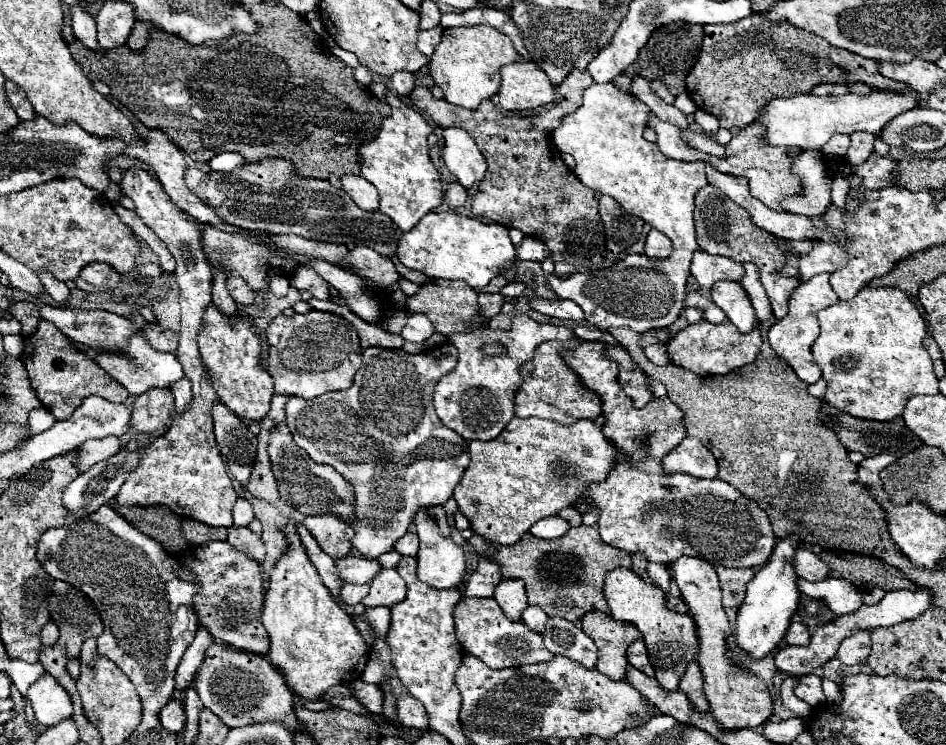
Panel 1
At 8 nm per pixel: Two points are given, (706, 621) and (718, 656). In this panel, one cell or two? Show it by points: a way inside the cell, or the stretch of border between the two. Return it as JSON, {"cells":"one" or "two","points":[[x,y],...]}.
{"cells":"one","points":[[710,639]]}

